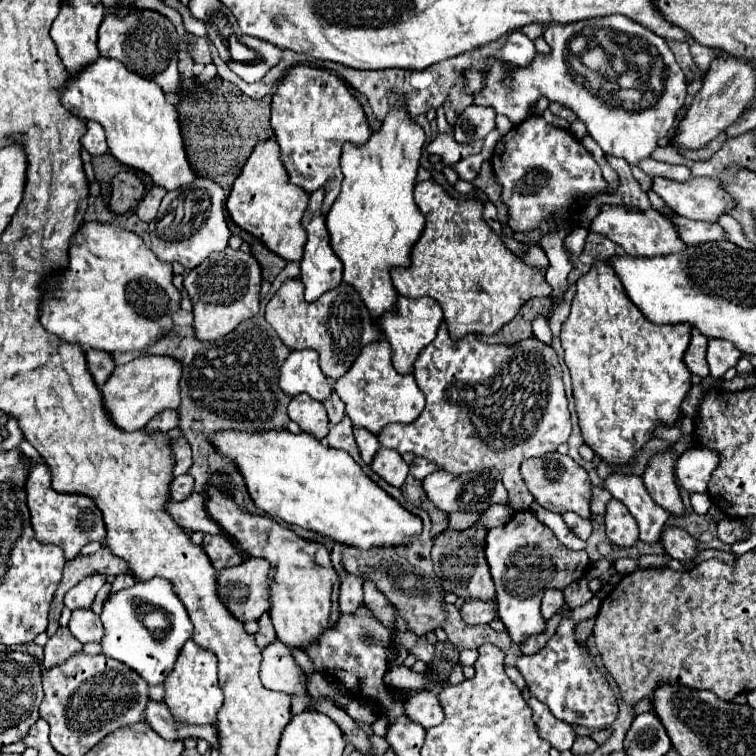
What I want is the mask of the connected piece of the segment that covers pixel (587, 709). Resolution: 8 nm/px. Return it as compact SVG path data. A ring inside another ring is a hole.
M595 595L589 603L577 607L577 609L567 609L557 627L557 633L547 641L547 645L533 655L521 655L515 663L515 667L525 677L529 691L539 701L547 703L551 713L557 719L561 719L569 725L583 725L589 729L609 727L617 719L617 713L619 713L619 705L617 705L613 687L599 673L589 647L581 645L575 637L575 627L581 621L595 619L599 613L599 607L601 607L601 597Z

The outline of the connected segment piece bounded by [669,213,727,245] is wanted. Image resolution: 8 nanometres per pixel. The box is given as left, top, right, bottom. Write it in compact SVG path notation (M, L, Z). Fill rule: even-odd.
M673 213L669 219L671 219L671 223L675 225L675 229L679 229L679 237L681 237L687 245L701 245L701 243L707 243L707 241L727 239L719 223L691 221L691 219L683 219L683 217L675 215L675 213Z

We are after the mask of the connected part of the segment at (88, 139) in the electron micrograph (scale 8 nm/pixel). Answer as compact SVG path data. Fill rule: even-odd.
M87 121L87 133L81 137L81 145L91 153L91 155L103 155L107 153L107 143L105 143L105 131L99 123Z

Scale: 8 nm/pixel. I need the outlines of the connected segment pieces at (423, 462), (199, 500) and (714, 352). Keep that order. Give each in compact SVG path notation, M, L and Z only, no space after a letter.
M415 457L415 461L411 463L411 467L409 467L409 473L415 477L415 479L425 479L429 473L433 473L433 471L437 471L439 469L439 465L435 465L433 461L427 461L427 459L423 459L423 457Z
M193 493L189 499L175 503L171 501L167 505L167 513L183 527L189 531L201 531L201 533L211 533L211 535L219 535L223 533L223 529L209 517L207 509L205 509L205 501L207 497L203 493Z
M709 339L709 347L707 347L707 363L711 369L711 377L719 379L727 373L727 369L735 367L737 361L741 359L741 351L723 339Z

